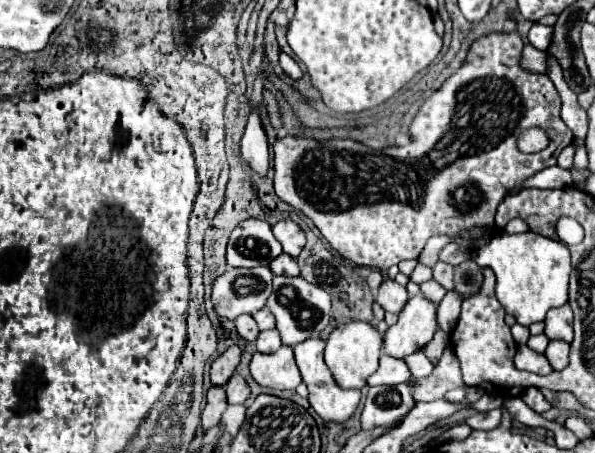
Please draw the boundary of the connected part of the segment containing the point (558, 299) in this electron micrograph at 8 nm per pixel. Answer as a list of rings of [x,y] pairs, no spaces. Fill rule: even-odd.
[[[497,229],[487,245],[471,253],[471,259],[481,267],[493,269],[497,277],[497,299],[519,325],[529,327],[531,323],[543,321],[549,309],[567,303],[571,257],[567,245],[561,241],[553,241],[537,233],[509,235],[503,229]]]

